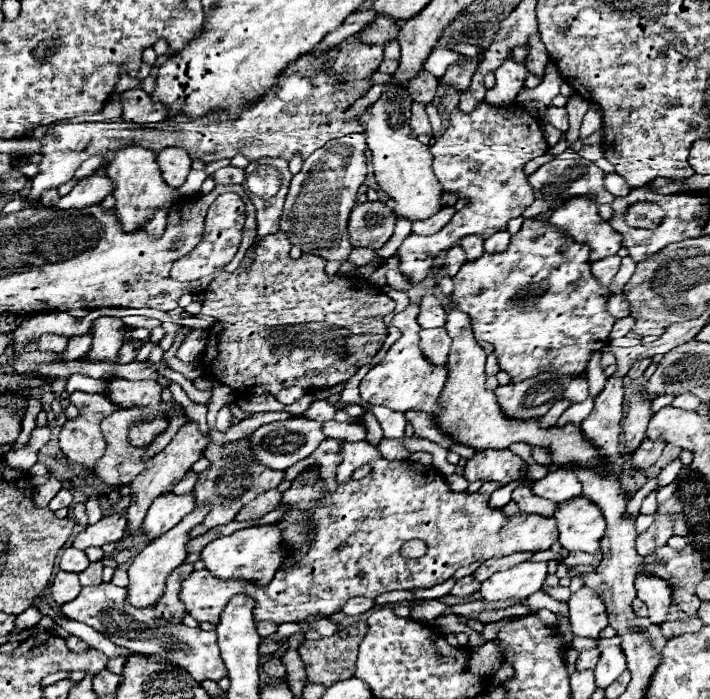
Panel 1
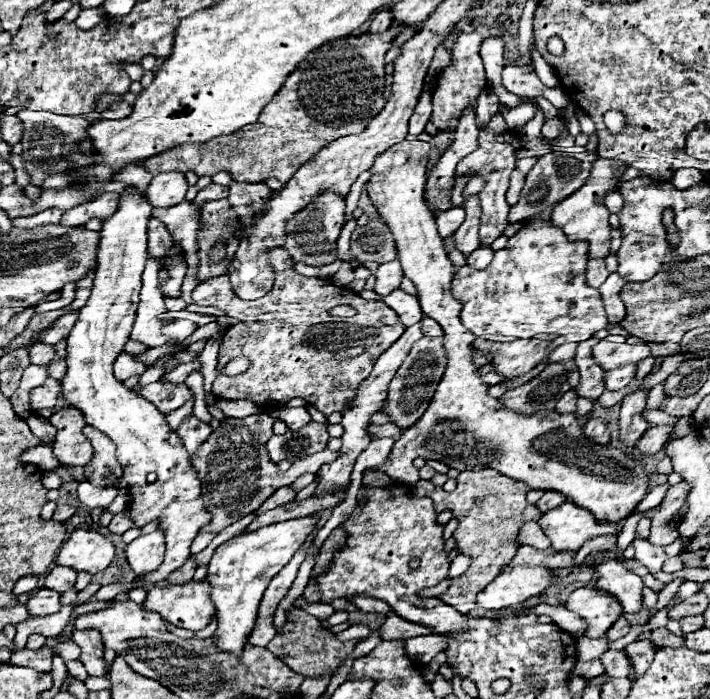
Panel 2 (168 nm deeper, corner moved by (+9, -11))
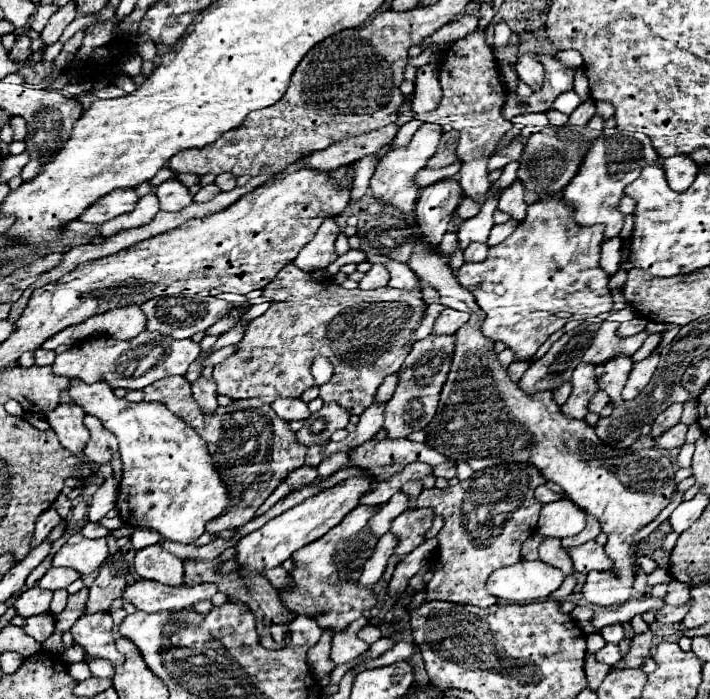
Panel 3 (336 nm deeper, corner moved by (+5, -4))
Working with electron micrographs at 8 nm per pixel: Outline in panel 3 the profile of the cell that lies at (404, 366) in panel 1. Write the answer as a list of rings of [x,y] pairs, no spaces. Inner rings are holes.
[[[389,262],[387,268],[389,268],[389,274],[391,274],[391,280],[389,280],[389,286],[391,286],[391,288],[413,290],[413,288],[419,288],[419,286],[421,286],[419,278],[413,274],[413,270],[411,270],[407,264]]]

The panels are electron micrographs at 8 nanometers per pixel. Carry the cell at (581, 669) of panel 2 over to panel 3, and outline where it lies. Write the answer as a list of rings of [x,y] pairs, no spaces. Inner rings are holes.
[[[605,644],[599,652],[595,652],[595,658],[597,658],[599,662],[605,662],[605,664],[609,664],[609,666],[615,666],[615,664],[619,662],[621,654],[619,654],[617,644]]]

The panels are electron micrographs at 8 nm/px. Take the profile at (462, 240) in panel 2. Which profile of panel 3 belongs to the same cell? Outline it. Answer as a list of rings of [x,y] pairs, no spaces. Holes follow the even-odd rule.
[[[475,30],[463,36],[461,40],[453,42],[447,50],[453,52],[445,56],[441,66],[441,104],[433,112],[423,114],[419,120],[431,124],[449,124],[451,128],[461,132],[457,146],[457,156],[463,162],[459,170],[459,184],[467,198],[483,206],[491,188],[491,182],[487,180],[487,158],[493,154],[499,138],[513,126],[501,116],[507,92],[503,90],[503,82],[497,74],[497,62],[493,56],[493,48],[487,44],[485,30]]]

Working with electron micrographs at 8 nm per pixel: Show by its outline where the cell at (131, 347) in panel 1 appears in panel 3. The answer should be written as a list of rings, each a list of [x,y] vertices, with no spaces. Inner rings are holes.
[[[145,330],[141,332],[141,336],[135,336],[131,340],[115,340],[111,336],[103,336],[99,340],[83,340],[81,344],[75,344],[67,352],[57,354],[55,362],[51,364],[51,370],[57,376],[67,378],[79,376],[87,380],[87,384],[93,384],[95,380],[107,380],[111,388],[123,386],[127,390],[137,390],[165,376],[185,374],[199,354],[201,354],[199,344],[195,344],[189,338],[175,340],[171,336],[163,336],[161,332]]]

